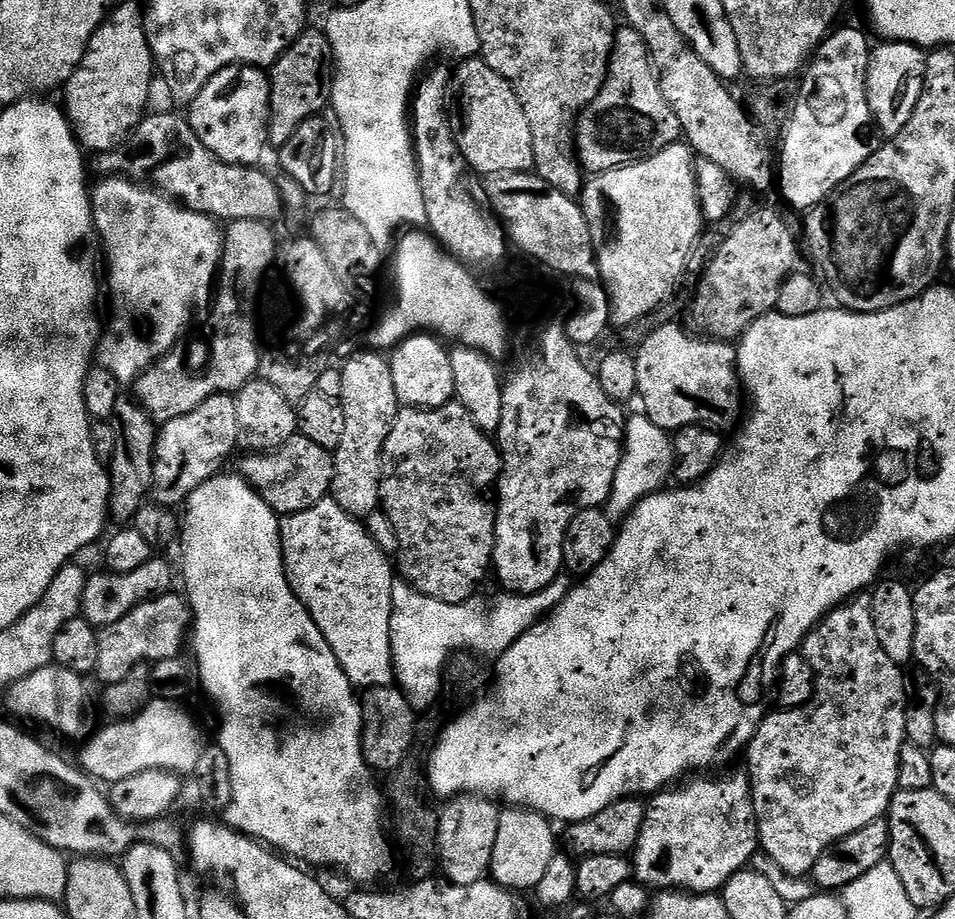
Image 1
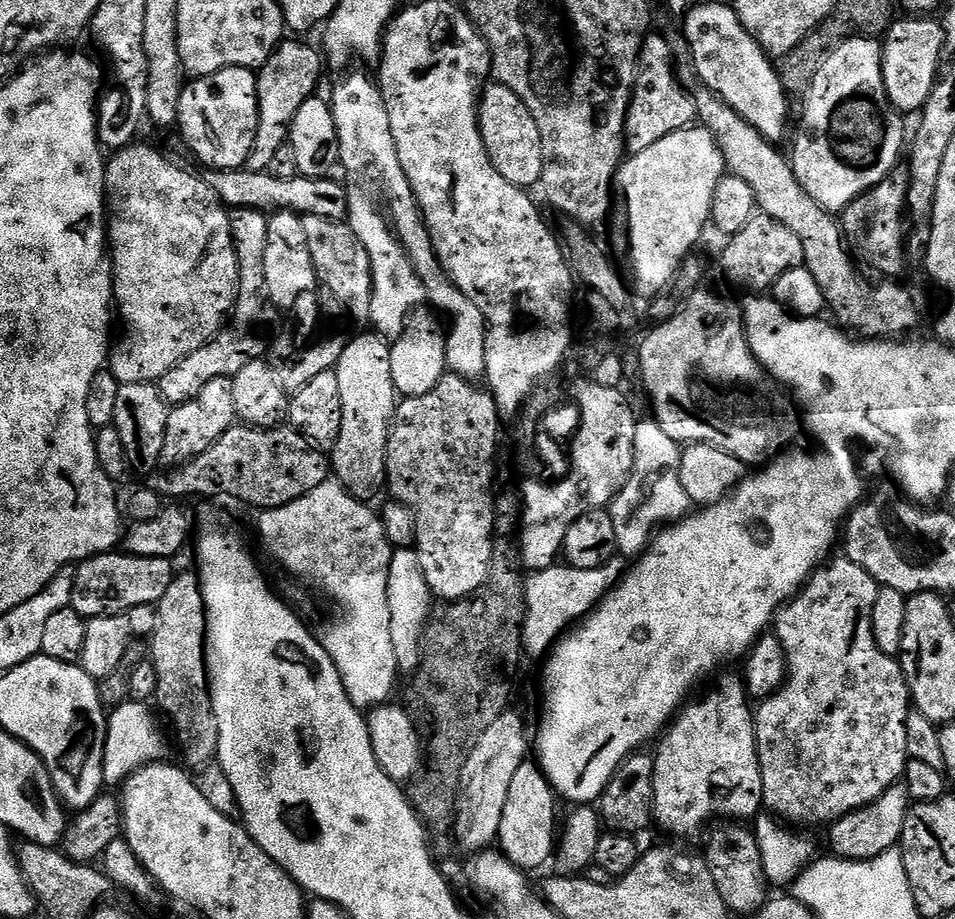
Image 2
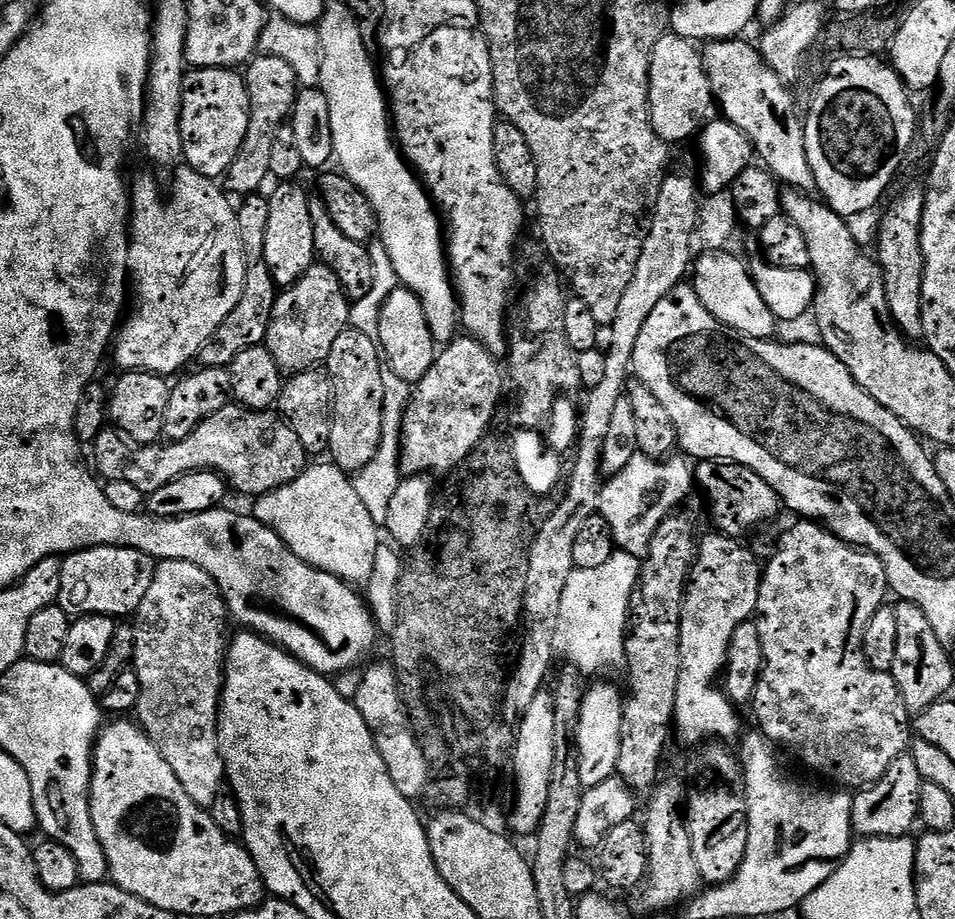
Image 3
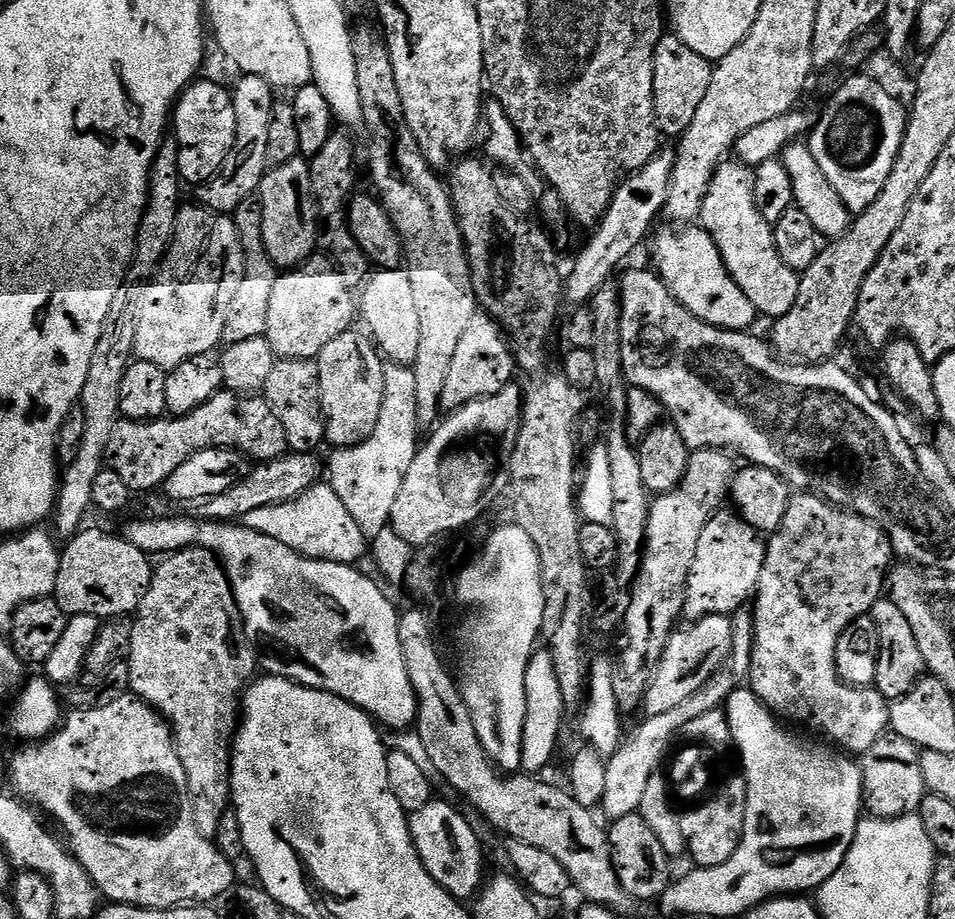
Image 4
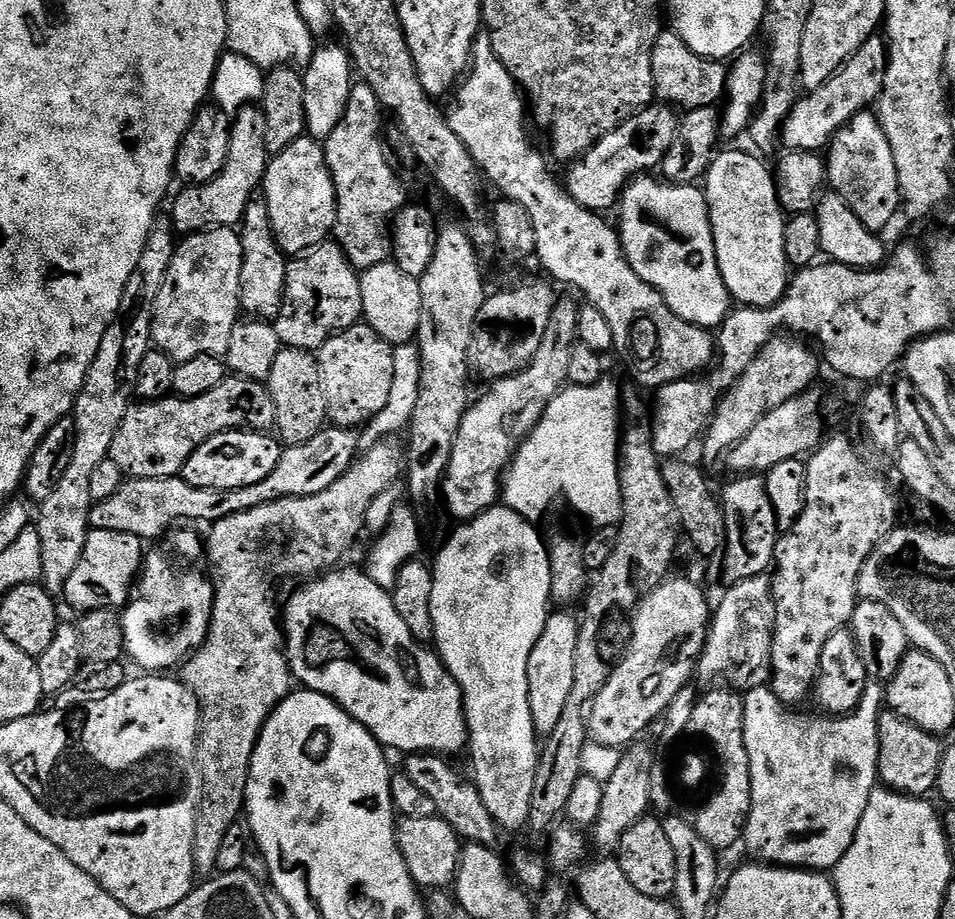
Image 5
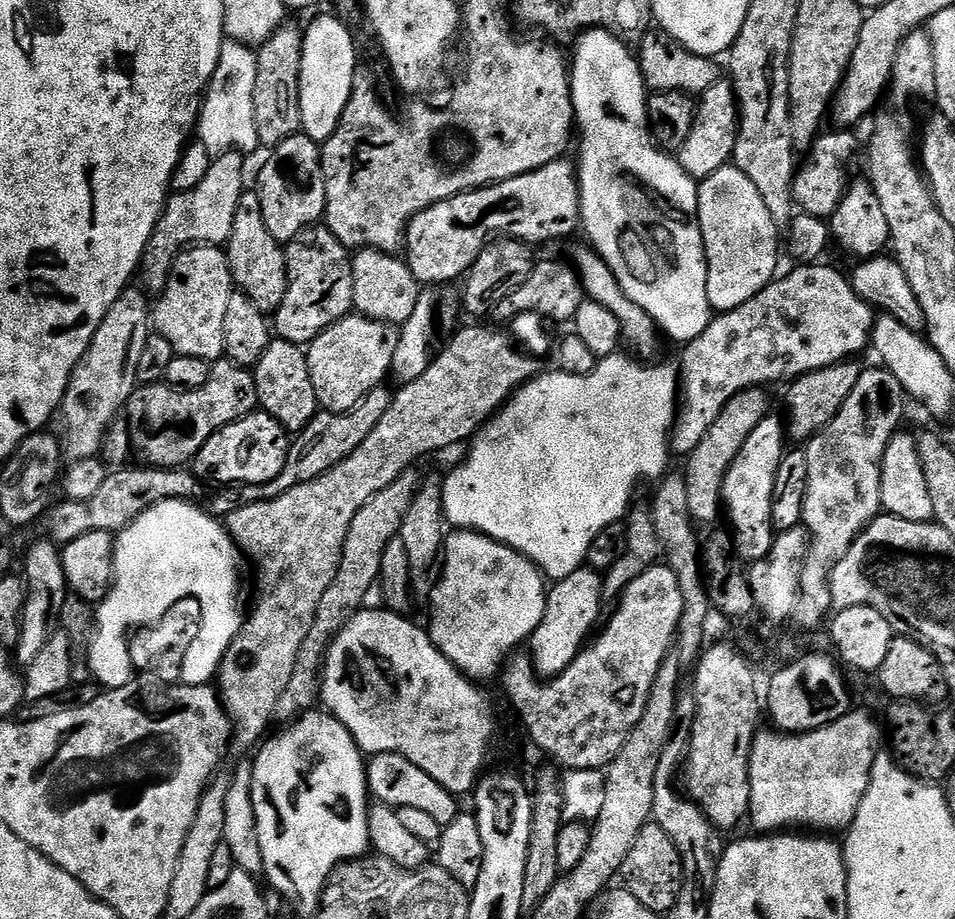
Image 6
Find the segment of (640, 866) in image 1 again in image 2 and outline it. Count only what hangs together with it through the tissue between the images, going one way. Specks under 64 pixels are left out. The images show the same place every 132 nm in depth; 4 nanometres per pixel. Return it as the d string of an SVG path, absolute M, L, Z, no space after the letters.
M739 675L723 676L719 677L721 678L720 688L706 693L701 700L693 699L679 713L670 731L659 741L660 749L654 752L652 762L654 766L654 798L652 799L654 824L655 827L660 827L662 831L669 832L672 836L696 836L700 831L703 833L713 823L711 820L715 816L724 816L720 818L727 818L732 822L748 822L744 820L752 822L761 815L764 808L754 708L750 703L743 679Z

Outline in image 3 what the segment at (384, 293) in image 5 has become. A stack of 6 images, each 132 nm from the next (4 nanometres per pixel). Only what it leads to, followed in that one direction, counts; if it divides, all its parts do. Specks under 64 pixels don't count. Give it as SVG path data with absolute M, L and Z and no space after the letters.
M396 286L393 290L392 297L389 298L388 305L380 316L378 344L382 349L383 359L391 370L411 386L419 384L420 380L426 378L426 374L434 366L438 345L426 322L422 302L418 302L418 298L409 288Z

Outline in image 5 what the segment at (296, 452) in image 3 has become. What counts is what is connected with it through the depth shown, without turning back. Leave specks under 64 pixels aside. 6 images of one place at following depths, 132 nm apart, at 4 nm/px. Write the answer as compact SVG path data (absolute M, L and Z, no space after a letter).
M225 375L214 390L198 394L198 398L165 396L162 400L140 400L129 404L114 442L110 442L108 459L124 471L125 477L170 478L184 471L186 462L202 442L214 434L246 428L249 432L268 432L275 429L274 398L261 381L241 376Z

